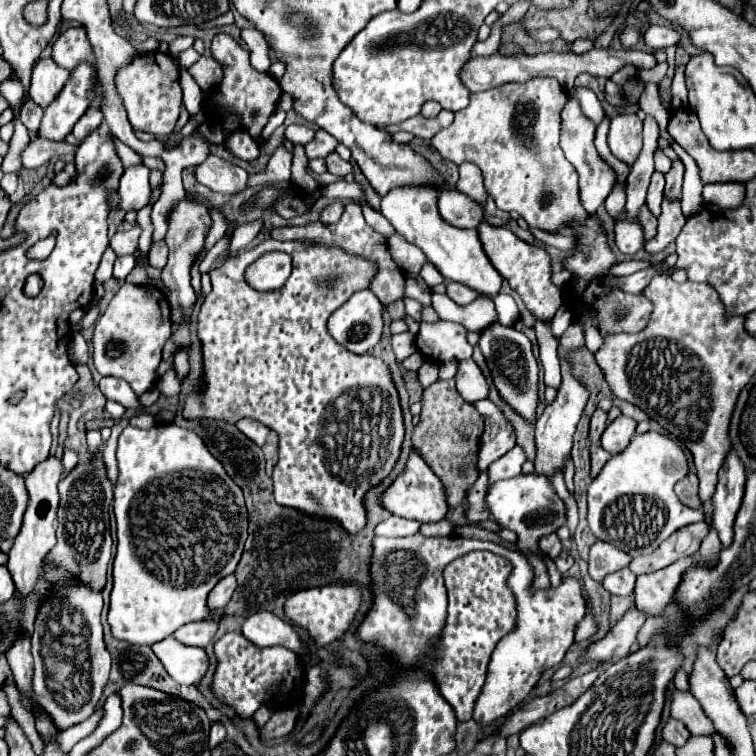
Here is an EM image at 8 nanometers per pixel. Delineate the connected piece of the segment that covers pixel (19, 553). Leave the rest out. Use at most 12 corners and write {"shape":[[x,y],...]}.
{"shape":[[62,461],[26,477],[29,504],[8,551],[16,599],[28,597],[56,545]]}

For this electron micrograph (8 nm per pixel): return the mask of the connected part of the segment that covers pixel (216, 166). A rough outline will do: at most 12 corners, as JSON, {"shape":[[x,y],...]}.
{"shape":[[210,155],[196,167],[198,183],[234,195],[246,189],[248,171]]}

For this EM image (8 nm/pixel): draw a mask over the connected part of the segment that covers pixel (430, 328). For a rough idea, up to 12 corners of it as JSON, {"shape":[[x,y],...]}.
{"shape":[[420,323],[416,345],[426,361],[472,357],[458,323]]}

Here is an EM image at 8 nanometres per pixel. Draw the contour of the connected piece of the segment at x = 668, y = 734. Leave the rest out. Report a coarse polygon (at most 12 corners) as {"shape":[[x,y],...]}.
{"shape":[[670,719],[662,729],[666,743],[682,747],[690,733],[678,719]]}

